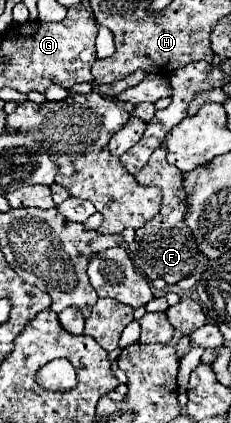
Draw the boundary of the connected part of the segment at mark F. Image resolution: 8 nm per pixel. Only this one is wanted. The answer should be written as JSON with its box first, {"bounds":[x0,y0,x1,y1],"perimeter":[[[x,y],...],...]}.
{"bounds":[130,148,210,284],"perimeter":[[[156,148],[148,160],[148,164],[136,174],[136,180],[146,186],[160,186],[164,192],[162,212],[156,214],[146,226],[136,230],[136,240],[130,244],[130,260],[146,280],[162,278],[168,284],[178,284],[188,276],[200,276],[206,272],[210,260],[198,250],[198,244],[192,236],[192,230],[184,224],[186,214],[186,192],[184,192],[184,176],[182,172],[166,162],[166,148]]]}

